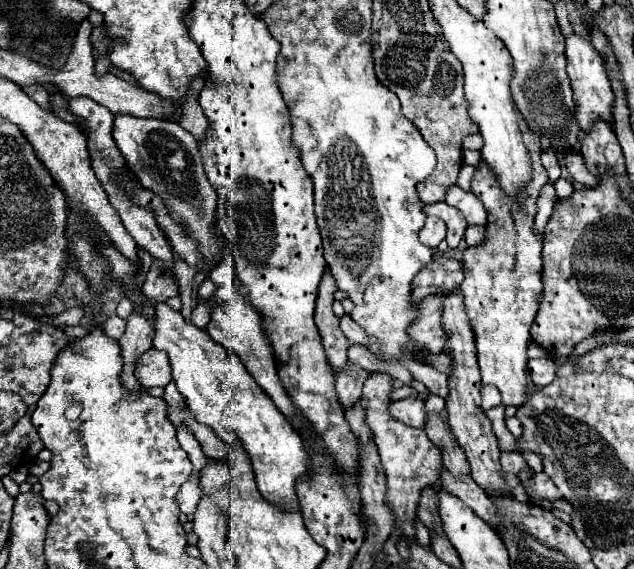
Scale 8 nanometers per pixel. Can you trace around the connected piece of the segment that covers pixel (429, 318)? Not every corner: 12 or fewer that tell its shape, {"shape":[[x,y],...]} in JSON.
{"shape":[[443,295],[417,303],[417,321],[409,337],[437,355],[445,331],[441,325]]}

